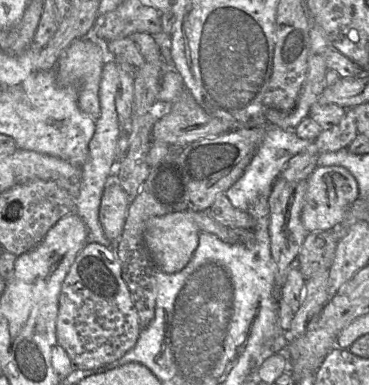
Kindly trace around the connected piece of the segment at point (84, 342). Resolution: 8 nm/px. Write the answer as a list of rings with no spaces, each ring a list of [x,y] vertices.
[[[88,241],[76,256],[61,287],[56,338],[75,368],[96,369],[123,357],[138,340],[141,327],[130,292],[121,276],[121,265],[114,247]]]

